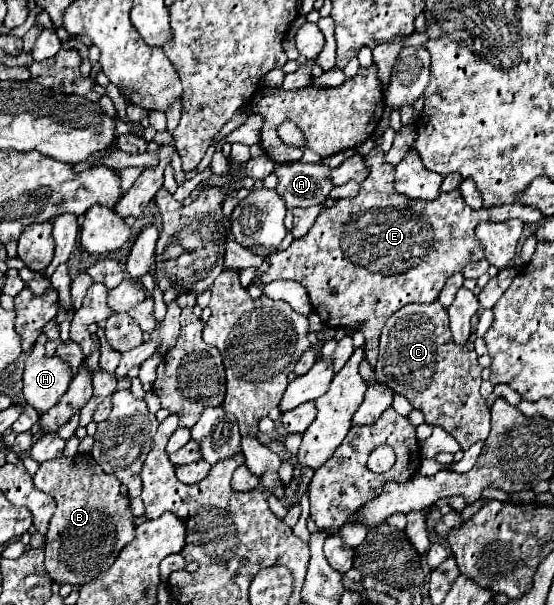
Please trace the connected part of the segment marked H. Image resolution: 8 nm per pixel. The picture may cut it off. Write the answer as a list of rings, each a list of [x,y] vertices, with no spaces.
[[[46,335],[38,337],[24,363],[24,399],[38,413],[52,409],[66,393],[72,373],[62,357],[48,357],[44,351]]]

